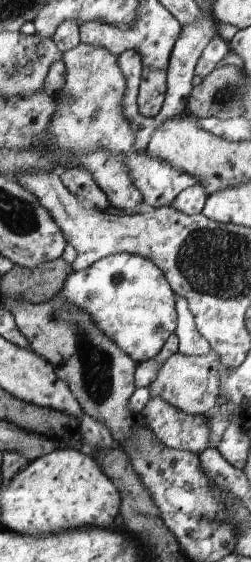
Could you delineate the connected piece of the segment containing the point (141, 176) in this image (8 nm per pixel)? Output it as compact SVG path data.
M146 149L127 154L126 166L134 186L153 208L171 207L190 186L199 184L198 178L177 170L172 163L153 158Z

